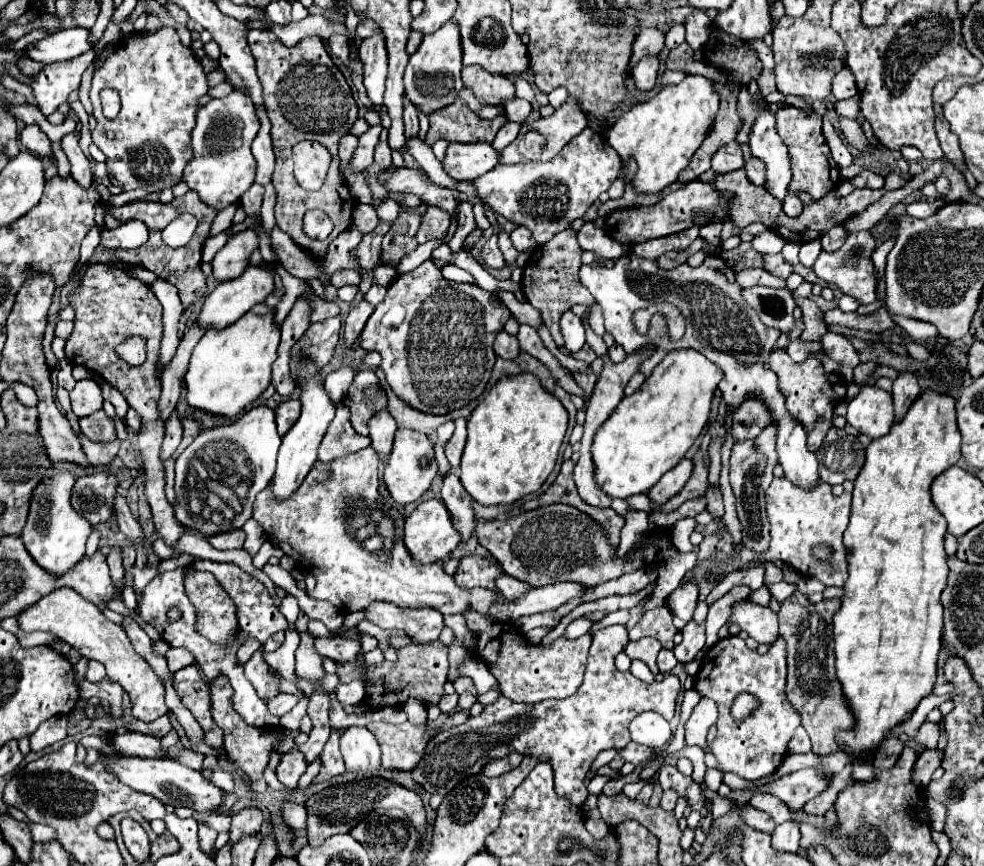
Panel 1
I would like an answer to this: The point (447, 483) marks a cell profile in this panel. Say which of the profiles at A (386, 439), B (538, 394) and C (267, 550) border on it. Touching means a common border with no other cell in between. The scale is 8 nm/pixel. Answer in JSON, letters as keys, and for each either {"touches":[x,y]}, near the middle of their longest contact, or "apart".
{"A":"apart","B":{"touches":[464,487]},"C":"apart"}

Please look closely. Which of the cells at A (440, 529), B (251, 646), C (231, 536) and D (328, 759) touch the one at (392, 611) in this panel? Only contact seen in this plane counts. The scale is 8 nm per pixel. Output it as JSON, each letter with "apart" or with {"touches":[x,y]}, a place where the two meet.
{"A":"apart","B":"apart","C":"apart","D":"apart"}

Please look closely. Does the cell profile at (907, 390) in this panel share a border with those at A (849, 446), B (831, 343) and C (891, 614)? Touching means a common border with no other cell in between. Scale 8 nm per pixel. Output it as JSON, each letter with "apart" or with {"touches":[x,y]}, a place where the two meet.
{"A":"apart","B":"apart","C":{"touches":[908,407]}}

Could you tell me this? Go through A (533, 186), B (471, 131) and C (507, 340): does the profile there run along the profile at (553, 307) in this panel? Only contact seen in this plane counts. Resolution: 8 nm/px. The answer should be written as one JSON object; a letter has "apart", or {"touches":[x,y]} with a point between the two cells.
{"A":{"touches":[553,236]},"B":"apart","C":"apart"}

